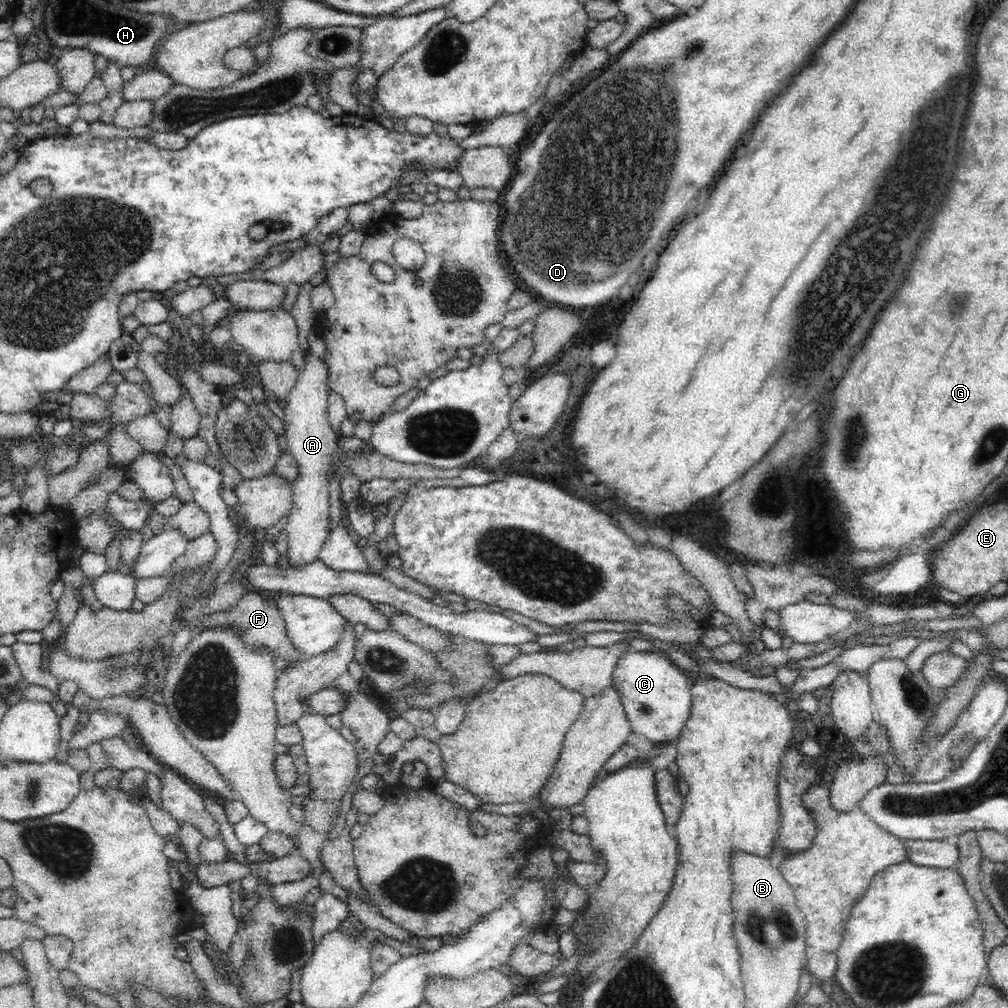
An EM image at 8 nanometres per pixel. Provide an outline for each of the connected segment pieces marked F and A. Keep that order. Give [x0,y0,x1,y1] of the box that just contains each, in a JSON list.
[[201,592,304,664],[281,354,338,569]]

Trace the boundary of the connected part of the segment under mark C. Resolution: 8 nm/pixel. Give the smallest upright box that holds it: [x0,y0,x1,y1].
[610,651,691,745]

